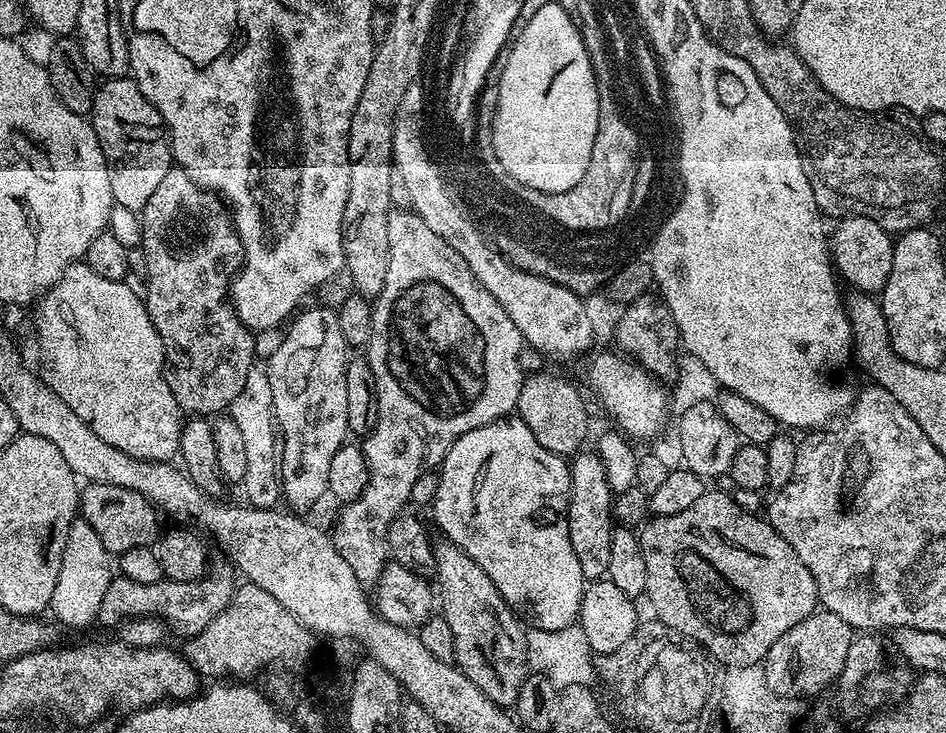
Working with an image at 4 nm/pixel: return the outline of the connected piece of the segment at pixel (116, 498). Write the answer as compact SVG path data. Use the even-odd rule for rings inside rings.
M85 483L80 494L78 512L86 522L90 522L90 526L94 526L98 538L102 538L102 546L106 546L109 554L155 545L162 532L162 527L156 521L158 512L153 504L142 498L142 494L122 486Z

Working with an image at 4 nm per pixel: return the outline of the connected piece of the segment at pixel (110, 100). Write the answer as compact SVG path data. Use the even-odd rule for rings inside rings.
M108 78L97 87L90 123L108 163L113 201L141 213L174 161L164 119L144 97L139 83L128 79Z

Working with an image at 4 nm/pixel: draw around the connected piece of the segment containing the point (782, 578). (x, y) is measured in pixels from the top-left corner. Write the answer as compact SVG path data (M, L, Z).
M706 490L698 502L678 514L652 516L638 535L646 562L644 592L656 611L653 612L655 619L685 641L703 648L713 661L721 660L732 668L759 665L786 630L798 626L798 622L817 611L814 574L806 570L806 562L798 558L791 540L779 536L767 519L760 517L759 520L724 492Z

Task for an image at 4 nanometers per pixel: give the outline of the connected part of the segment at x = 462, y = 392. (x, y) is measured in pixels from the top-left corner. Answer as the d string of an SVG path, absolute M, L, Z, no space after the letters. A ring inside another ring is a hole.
M393 207L392 213L388 215L388 225L390 226L390 266L386 269L386 286L374 300L372 333L366 345L366 359L374 374L374 382L378 386L376 426L362 440L368 479L364 482L364 489L360 497L347 501L341 507L344 509L341 510L340 517L336 520L336 529L331 529L330 532L338 554L342 554L342 558L346 558L346 566L350 566L350 570L354 570L358 582L363 586L375 585L377 578L382 574L385 563L390 556L388 527L390 522L394 522L396 516L405 511L404 504L409 503L408 495L414 482L418 482L418 478L424 472L445 463L448 451L452 449L452 443L459 436L470 430L478 430L478 426L486 426L490 422L505 419L509 414L515 413L518 394L522 390L526 375L521 364L525 342L520 336L520 331L514 326L514 322L510 322L510 316L506 314L506 310L502 310L502 306L498 306L494 294L490 294L490 290L486 290L486 286L482 286L478 282L478 278L474 278L474 274L470 274L466 262L462 262L462 258L458 258L458 254L454 254L454 250L450 250L450 246L446 246L446 242L442 242L442 238L438 238L438 234L434 234L434 230L430 230L430 226L426 226L426 222L422 222L422 218L417 212L411 211L407 207Z

